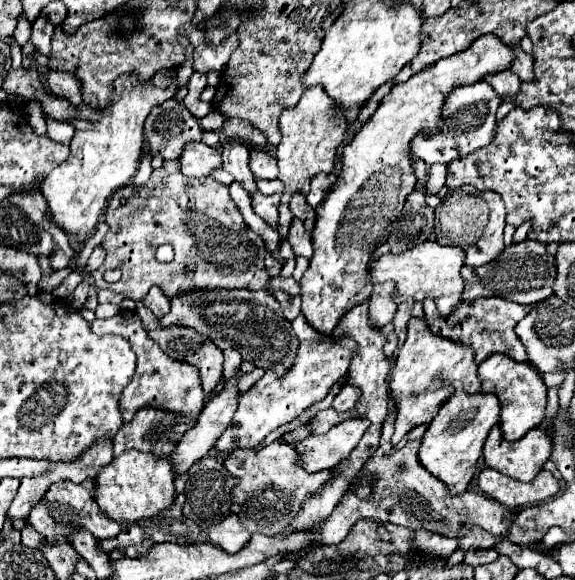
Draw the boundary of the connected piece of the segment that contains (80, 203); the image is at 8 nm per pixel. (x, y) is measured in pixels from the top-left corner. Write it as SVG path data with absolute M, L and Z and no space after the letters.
M122 75L114 83L112 99L114 103L108 109L102 109L104 117L96 121L96 131L76 133L70 143L70 155L64 163L54 167L54 171L44 179L40 193L48 203L48 219L56 223L70 237L80 241L88 239L98 219L102 217L108 197L120 187L128 185L138 171L138 161L142 157L142 127L144 119L154 105L172 99L178 85L172 81L170 87L154 87L150 81L138 81L136 75Z

